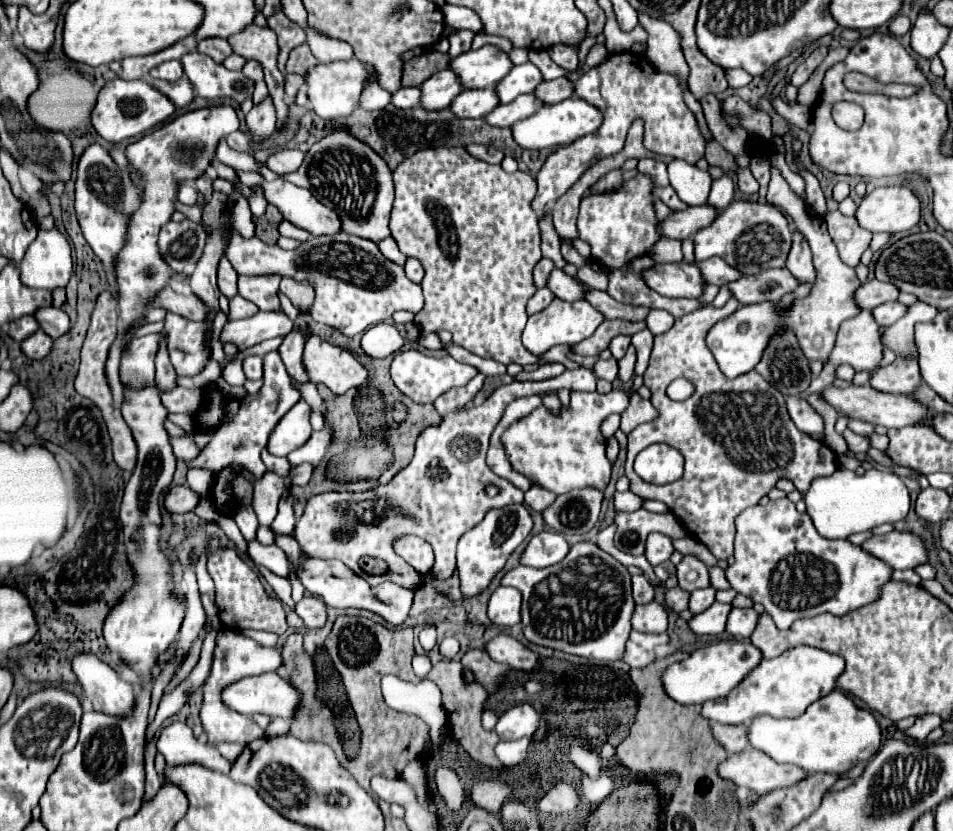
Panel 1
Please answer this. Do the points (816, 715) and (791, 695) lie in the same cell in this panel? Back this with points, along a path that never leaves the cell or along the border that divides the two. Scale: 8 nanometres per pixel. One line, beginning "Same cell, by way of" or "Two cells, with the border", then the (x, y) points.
Two cells, with the border (758, 716), (769, 715), (773, 718), (794, 718), (800, 716), (812, 703), (815, 703), (819, 698), (826, 696), (829, 692), (836, 689)

